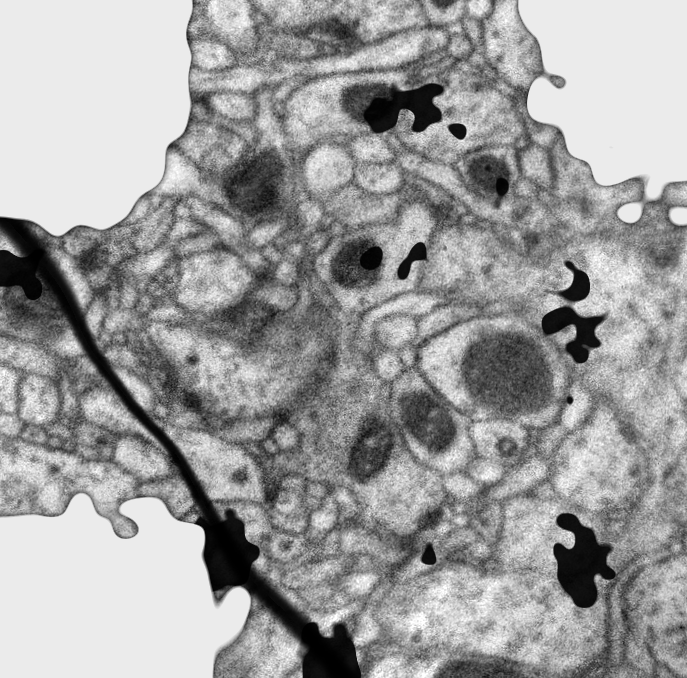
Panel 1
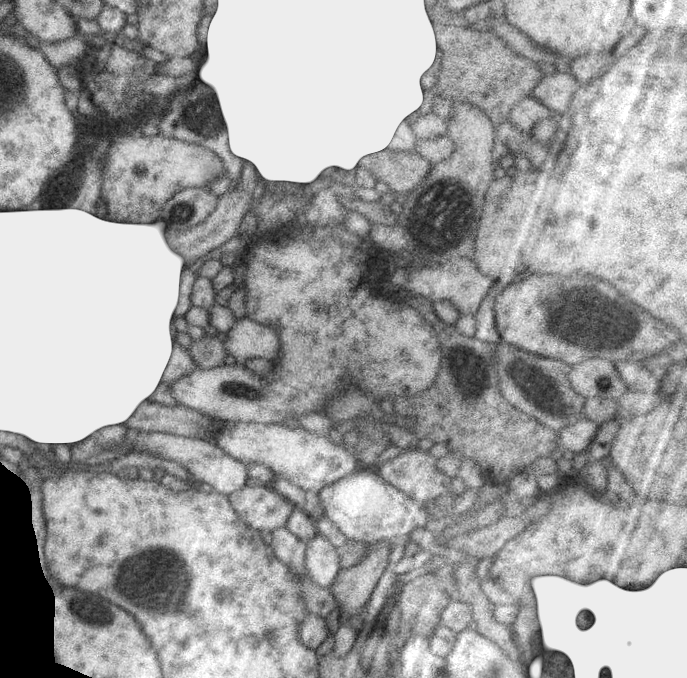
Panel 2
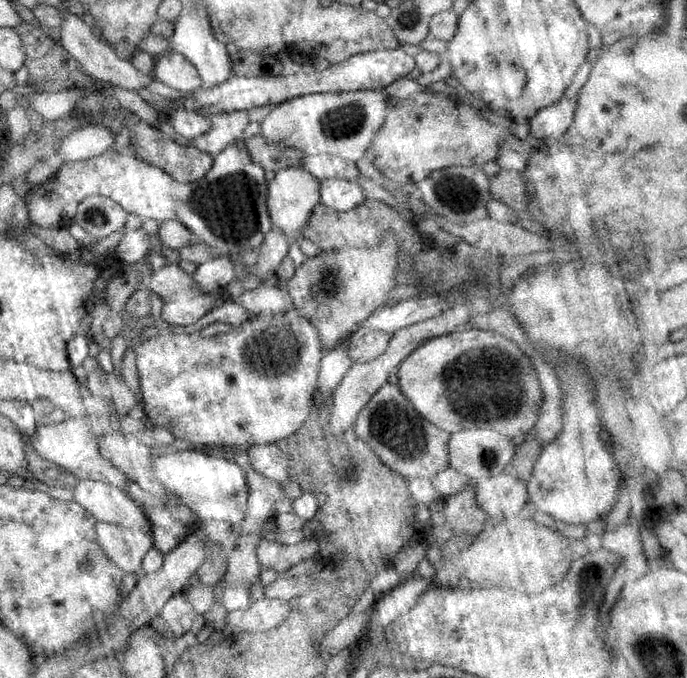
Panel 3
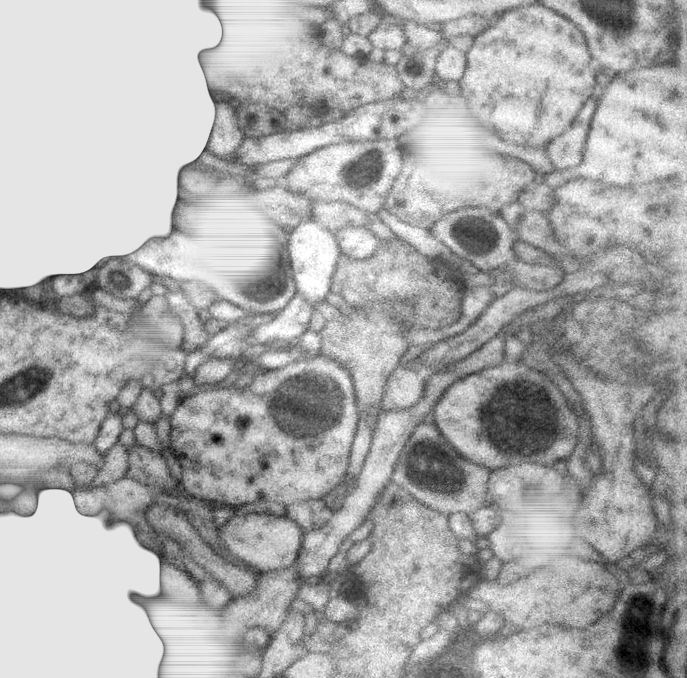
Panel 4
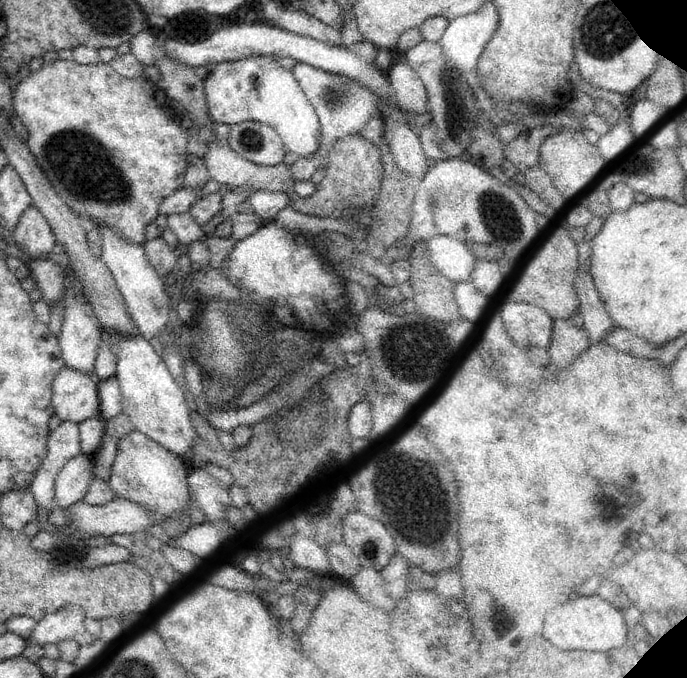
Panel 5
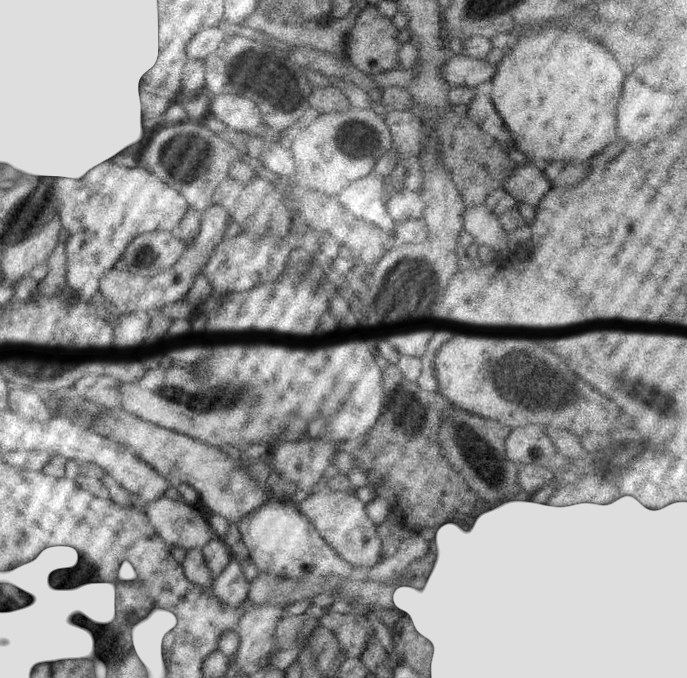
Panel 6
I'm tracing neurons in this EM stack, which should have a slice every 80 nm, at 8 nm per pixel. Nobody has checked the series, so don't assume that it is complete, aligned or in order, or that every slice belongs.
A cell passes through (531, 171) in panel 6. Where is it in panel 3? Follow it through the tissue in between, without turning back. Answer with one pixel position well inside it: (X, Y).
(506, 186)

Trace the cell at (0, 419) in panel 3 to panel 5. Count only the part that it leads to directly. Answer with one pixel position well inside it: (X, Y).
(32, 235)

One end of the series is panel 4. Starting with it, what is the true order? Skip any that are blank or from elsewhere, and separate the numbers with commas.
4, 3, 1, 5, 2, 6

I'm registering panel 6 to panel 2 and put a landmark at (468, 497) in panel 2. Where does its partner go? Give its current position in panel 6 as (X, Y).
(386, 549)

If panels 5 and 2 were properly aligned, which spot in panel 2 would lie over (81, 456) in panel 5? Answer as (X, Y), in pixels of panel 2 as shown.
(310, 544)

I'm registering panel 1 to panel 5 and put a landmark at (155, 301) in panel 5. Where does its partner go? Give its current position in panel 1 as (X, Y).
(146, 388)

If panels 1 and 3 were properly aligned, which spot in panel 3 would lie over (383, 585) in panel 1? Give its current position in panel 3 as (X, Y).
(372, 597)

